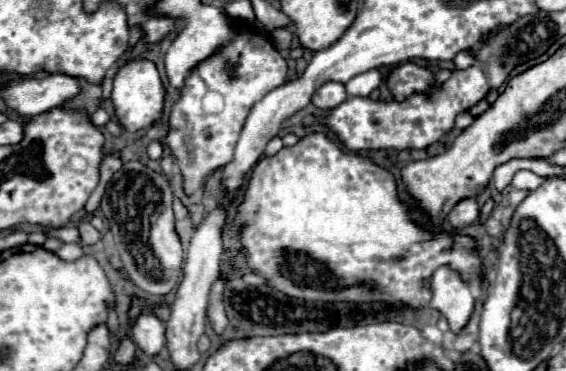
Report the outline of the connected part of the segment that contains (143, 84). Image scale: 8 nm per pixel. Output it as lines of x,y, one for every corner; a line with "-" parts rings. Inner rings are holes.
131,59
121,67
121,71
115,77
111,101
115,105
115,113
123,129
127,131
139,131
143,127
151,127
163,117
163,105
165,105
165,85
159,77
159,71
155,65
149,63
149,59

